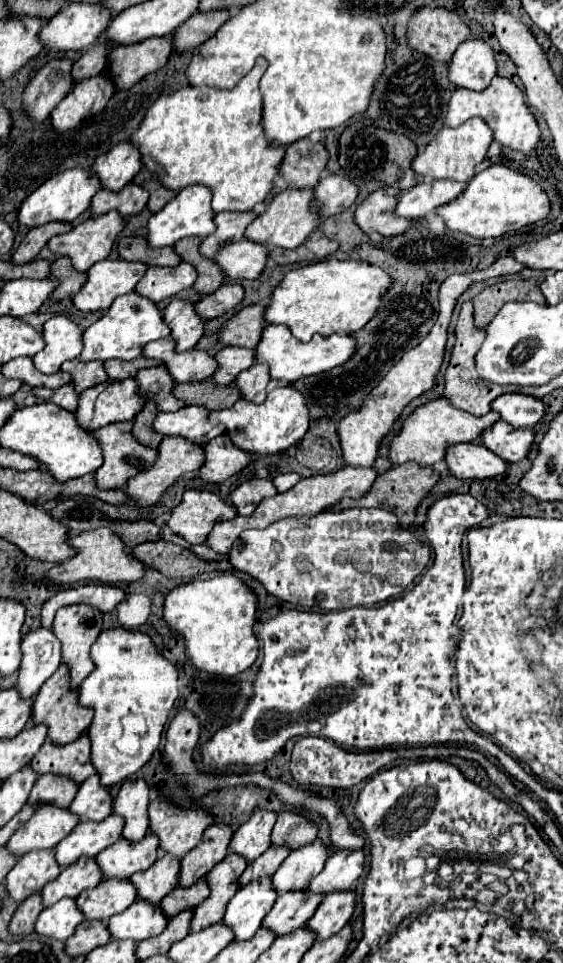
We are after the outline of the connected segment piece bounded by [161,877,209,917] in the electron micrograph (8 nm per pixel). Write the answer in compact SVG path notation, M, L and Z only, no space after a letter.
M203 877L191 887L175 887L171 893L167 893L163 897L161 907L163 907L165 915L173 917L173 915L181 913L183 909L197 907L203 899L207 899L207 895L209 895L209 885L207 885L207 881Z

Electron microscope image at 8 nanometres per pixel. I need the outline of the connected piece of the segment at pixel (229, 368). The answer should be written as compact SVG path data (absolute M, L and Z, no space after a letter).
M225 347L215 353L215 359L219 363L219 371L215 371L215 377L211 379L219 385L227 385L235 379L235 375L255 365L255 349Z

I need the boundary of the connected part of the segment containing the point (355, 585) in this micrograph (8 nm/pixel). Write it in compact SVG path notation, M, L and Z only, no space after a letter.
M353 507L353 509L341 509L341 511L323 511L319 515L303 515L303 517L285 517L285 519L279 519L275 523L271 523L267 529L263 531L243 531L237 541L233 543L233 549L229 553L229 563L241 571L241 573L247 573L249 577L257 579L259 583L263 583L267 587L267 591L271 595L275 595L277 599L281 601L287 601L287 603L293 603L293 605L301 605L301 607L321 607L321 609L327 609L327 611L341 611L341 609L349 609L349 607L373 607L377 603L383 603L391 597L397 597L399 593L403 593L429 565L429 547L423 539L419 539L413 531L407 531L399 525L399 519L395 513L391 511L385 511L385 509L359 509L359 507Z

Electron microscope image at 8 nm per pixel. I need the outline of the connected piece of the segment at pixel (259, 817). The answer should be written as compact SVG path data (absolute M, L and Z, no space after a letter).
M255 807L251 819L235 831L229 843L229 851L243 855L247 861L257 859L263 851L271 847L271 831L273 831L275 819L277 819L277 813Z

